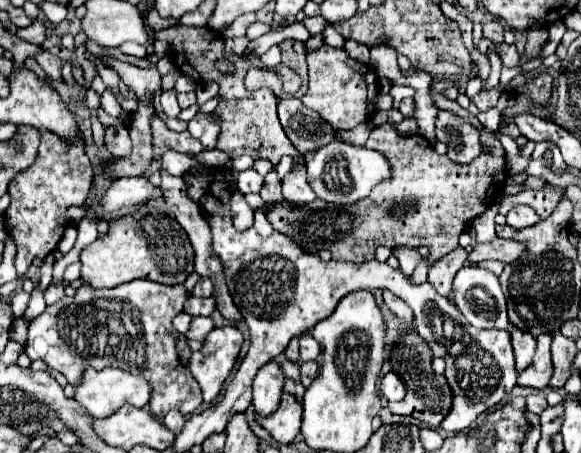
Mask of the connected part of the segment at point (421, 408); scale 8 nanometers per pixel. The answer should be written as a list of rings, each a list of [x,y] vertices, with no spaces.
[[[412,330],[412,332],[404,334],[398,340],[398,344],[394,344],[392,354],[390,354],[390,362],[400,362],[396,374],[402,378],[402,382],[406,386],[404,400],[388,404],[390,412],[412,416],[412,418],[418,418],[418,420],[426,422],[432,428],[438,428],[440,422],[446,418],[446,414],[452,408],[452,390],[450,390],[444,376],[438,376],[438,374],[432,372],[432,352],[430,352],[428,344],[420,340],[416,330]]]

